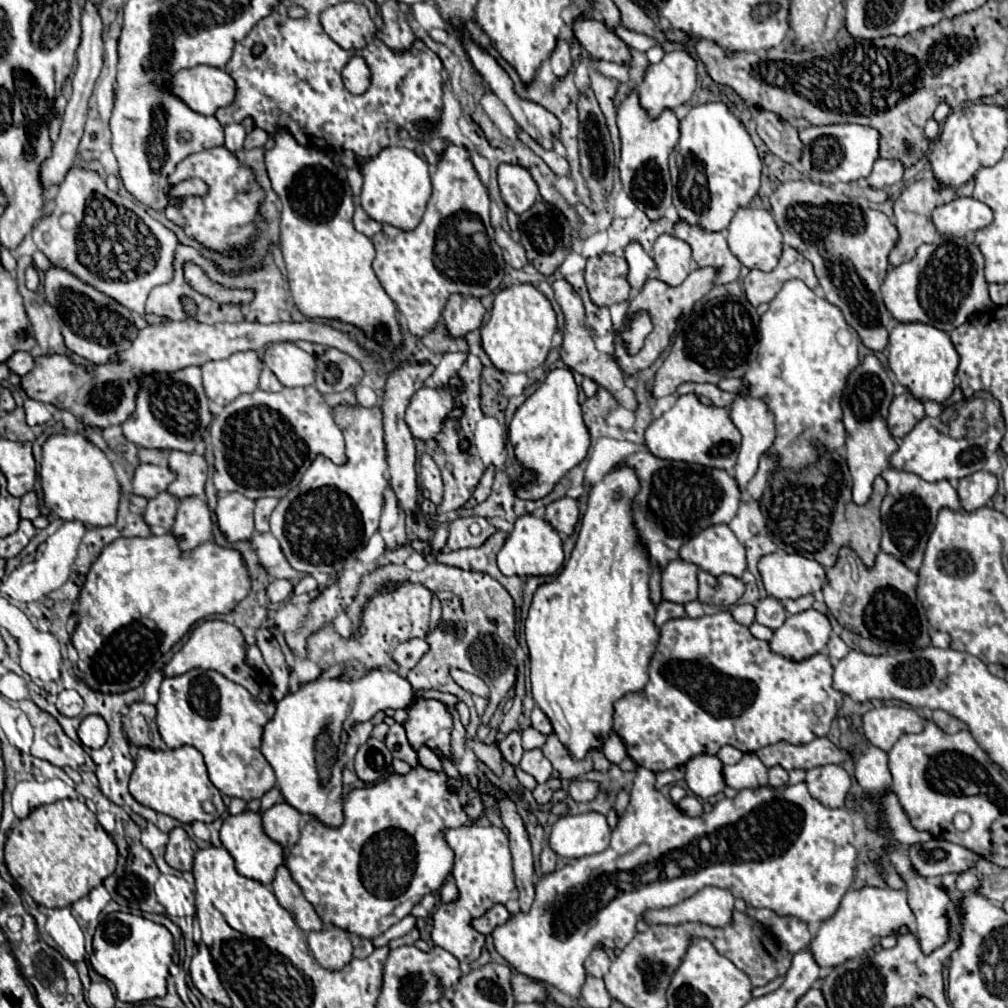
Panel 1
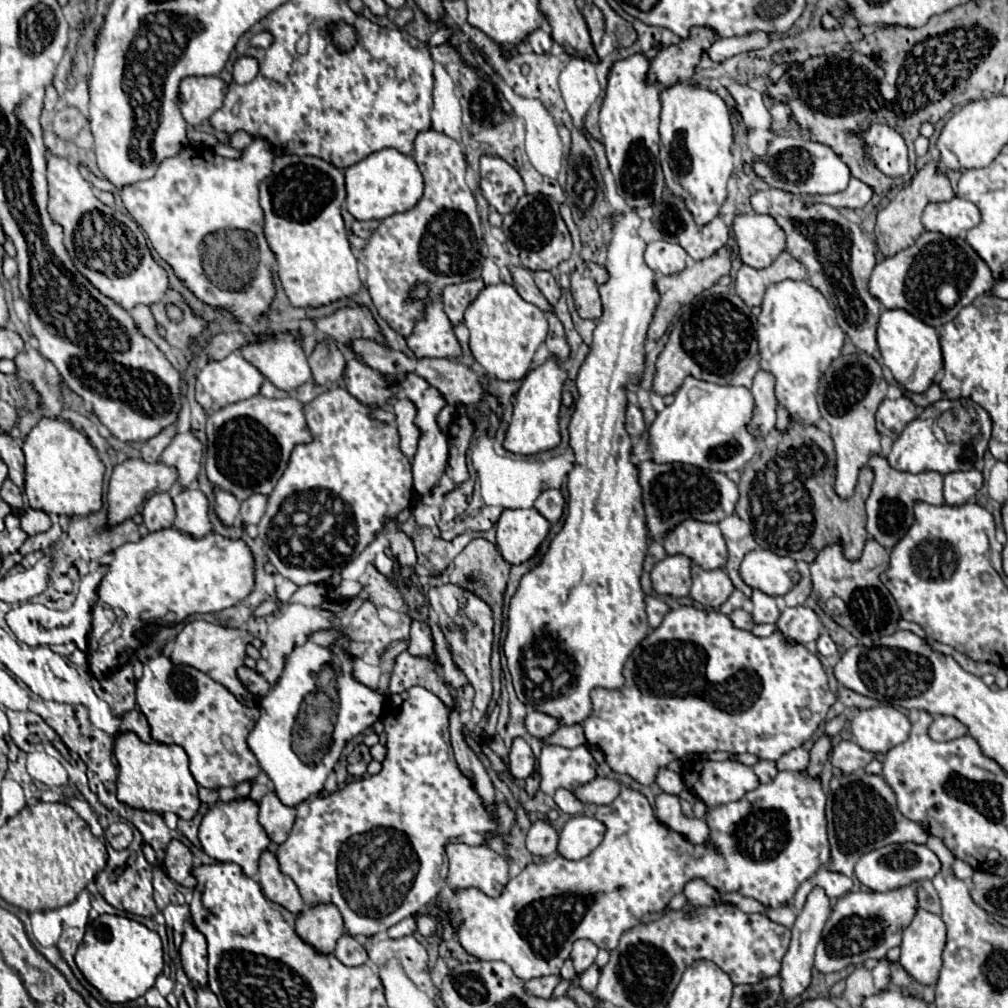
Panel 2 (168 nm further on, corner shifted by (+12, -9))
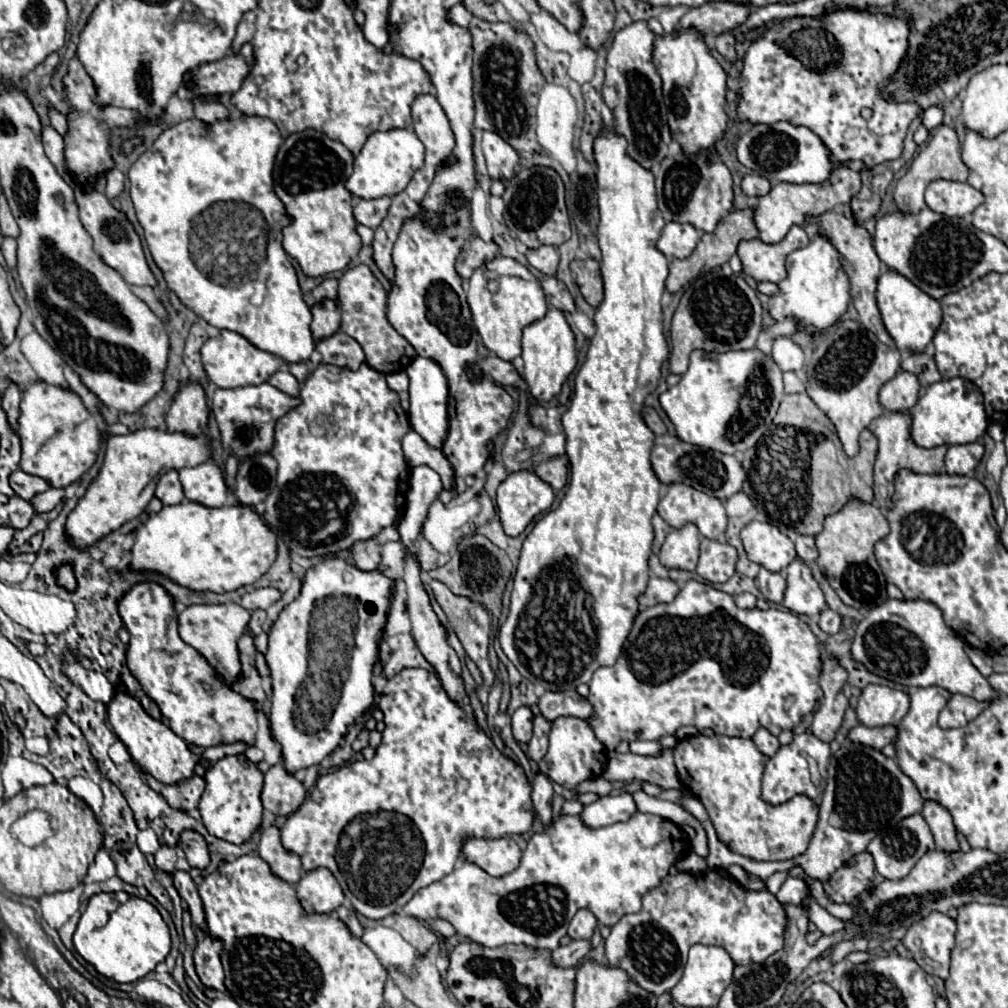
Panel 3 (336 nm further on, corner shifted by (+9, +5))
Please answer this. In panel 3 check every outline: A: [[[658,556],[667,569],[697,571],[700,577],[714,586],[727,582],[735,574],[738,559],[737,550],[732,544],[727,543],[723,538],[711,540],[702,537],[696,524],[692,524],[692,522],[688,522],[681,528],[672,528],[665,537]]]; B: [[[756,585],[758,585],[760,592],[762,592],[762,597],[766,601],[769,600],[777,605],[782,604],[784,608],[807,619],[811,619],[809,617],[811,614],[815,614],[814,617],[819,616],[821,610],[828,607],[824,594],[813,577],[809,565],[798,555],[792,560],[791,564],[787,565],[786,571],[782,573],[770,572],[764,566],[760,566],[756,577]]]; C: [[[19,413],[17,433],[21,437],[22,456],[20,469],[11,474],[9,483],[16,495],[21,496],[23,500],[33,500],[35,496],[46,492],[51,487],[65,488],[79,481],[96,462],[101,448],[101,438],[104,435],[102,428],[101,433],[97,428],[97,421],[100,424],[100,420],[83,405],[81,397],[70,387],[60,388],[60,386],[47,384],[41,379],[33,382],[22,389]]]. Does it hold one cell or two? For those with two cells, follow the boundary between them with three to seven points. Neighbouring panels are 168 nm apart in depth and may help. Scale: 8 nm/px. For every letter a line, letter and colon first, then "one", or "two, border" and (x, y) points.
A: two, border (702, 537), (699, 540), (696, 570)
B: two, border (785, 572), (785, 588), (781, 603)
C: two, border (20, 469), (42, 477), (52, 486)

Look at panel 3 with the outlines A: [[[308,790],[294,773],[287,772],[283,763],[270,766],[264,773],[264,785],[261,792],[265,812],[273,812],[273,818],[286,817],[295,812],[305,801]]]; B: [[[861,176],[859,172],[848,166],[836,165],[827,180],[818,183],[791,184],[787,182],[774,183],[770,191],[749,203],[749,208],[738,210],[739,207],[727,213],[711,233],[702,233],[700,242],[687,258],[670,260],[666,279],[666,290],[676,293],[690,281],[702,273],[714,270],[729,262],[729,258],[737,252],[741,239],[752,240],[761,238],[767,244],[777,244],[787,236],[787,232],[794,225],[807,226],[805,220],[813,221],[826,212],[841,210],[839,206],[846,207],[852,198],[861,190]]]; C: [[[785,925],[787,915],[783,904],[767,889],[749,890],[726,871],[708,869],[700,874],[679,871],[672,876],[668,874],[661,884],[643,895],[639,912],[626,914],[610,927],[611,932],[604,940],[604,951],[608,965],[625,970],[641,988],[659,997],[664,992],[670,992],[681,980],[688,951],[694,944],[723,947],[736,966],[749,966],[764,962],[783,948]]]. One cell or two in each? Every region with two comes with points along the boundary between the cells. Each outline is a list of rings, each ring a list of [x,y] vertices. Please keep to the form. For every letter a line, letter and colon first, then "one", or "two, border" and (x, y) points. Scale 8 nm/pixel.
A: one
B: two, border (752, 202), (754, 207), (754, 224), (758, 236)
C: one

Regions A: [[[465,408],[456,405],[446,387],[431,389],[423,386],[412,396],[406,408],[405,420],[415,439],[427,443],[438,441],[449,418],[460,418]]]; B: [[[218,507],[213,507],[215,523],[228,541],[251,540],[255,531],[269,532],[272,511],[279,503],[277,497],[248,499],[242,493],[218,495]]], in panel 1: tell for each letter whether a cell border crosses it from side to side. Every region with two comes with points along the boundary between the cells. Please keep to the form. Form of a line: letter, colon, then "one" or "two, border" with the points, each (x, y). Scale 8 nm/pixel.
A: one
B: two, border (255, 500), (252, 511), (255, 530)

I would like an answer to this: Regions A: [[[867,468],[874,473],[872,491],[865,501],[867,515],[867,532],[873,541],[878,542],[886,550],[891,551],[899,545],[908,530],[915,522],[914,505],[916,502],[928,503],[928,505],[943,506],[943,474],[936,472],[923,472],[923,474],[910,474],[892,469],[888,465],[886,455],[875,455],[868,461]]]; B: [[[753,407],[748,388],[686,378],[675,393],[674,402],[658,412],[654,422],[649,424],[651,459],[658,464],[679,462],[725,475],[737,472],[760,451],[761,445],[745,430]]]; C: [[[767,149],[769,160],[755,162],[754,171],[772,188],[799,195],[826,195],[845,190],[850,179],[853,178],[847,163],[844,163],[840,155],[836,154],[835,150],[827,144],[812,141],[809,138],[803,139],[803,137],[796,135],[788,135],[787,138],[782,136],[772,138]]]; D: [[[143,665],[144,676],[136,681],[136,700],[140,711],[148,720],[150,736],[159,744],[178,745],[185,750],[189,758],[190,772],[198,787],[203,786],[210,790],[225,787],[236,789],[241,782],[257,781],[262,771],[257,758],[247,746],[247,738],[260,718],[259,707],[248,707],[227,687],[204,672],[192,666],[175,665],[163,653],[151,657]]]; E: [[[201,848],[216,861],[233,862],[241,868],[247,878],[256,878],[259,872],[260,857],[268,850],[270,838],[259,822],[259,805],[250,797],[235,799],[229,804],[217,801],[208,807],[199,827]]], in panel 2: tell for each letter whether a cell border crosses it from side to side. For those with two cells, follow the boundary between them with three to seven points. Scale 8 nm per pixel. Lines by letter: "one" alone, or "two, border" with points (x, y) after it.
A: one
B: one
C: one
D: one
E: one

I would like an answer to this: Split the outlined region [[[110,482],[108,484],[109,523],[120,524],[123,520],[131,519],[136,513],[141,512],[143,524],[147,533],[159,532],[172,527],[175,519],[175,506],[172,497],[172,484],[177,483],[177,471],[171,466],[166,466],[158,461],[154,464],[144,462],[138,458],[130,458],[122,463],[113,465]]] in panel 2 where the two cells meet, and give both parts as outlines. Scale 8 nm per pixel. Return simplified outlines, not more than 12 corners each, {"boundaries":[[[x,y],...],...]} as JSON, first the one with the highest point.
{"boundaries":[[[130,458],[113,465],[109,523],[140,512],[159,492],[172,492],[177,471]],[[172,492],[154,494],[140,510],[147,533],[172,527]]]}

